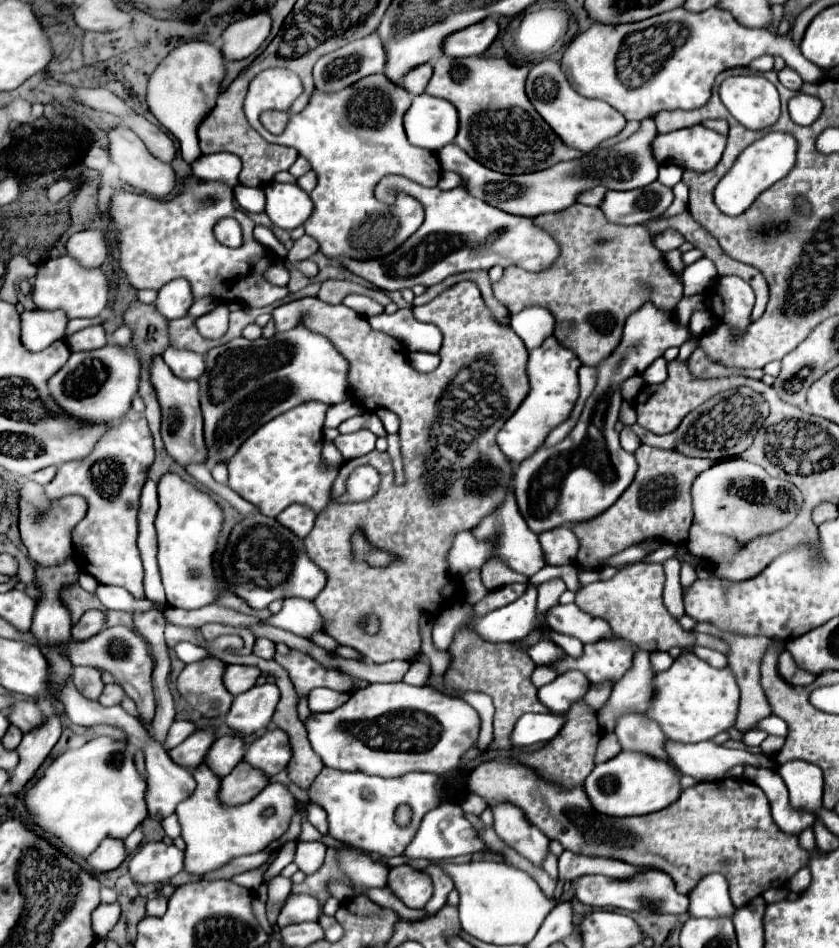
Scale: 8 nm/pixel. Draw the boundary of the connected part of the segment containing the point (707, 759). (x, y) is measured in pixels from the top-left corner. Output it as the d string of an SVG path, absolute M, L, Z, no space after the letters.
M665 741L663 749L671 757L671 761L675 761L677 769L683 775L691 775L697 781L717 781L717 779L721 779L735 765L751 765L751 767L777 769L777 765L771 759L771 755L765 755L765 753L749 753L745 749L727 749L727 747L717 745L713 741L703 741L703 743L695 743L695 745L689 745L689 743L683 745L683 743L675 743L675 741Z

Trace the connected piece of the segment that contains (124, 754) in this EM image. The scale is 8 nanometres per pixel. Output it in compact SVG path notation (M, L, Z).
M95 737L79 749L69 749L59 755L41 781L31 787L25 795L25 805L29 811L29 823L41 831L45 837L53 837L55 843L73 857L87 857L103 841L103 837L125 839L145 817L147 817L147 781L137 771L133 753L127 749L125 741L115 741L111 737Z

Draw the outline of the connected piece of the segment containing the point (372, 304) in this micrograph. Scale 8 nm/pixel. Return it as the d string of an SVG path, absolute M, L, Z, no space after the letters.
M355 293L347 295L343 299L343 305L351 307L353 311L359 311L363 317L371 317L371 315L383 311L383 307L377 301L373 301L371 297L367 297L367 295L355 295Z

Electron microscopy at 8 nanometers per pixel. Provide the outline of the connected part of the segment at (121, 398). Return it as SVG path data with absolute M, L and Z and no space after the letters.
M105 345L101 349L71 353L65 367L55 373L49 381L51 395L71 417L87 423L111 423L125 417L129 405L139 389L139 373L141 361L137 357L137 349Z

